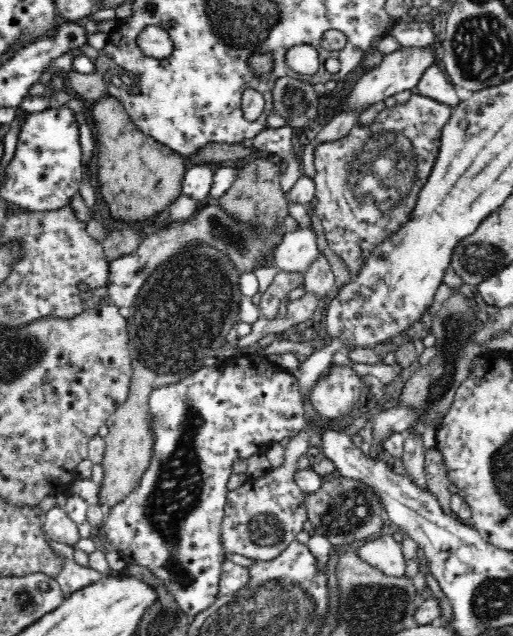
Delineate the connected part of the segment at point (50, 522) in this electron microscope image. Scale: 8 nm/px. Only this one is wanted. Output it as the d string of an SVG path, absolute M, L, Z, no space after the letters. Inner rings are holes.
M52 508L44 519L44 531L53 542L74 547L81 539L77 523L65 512L64 508Z

